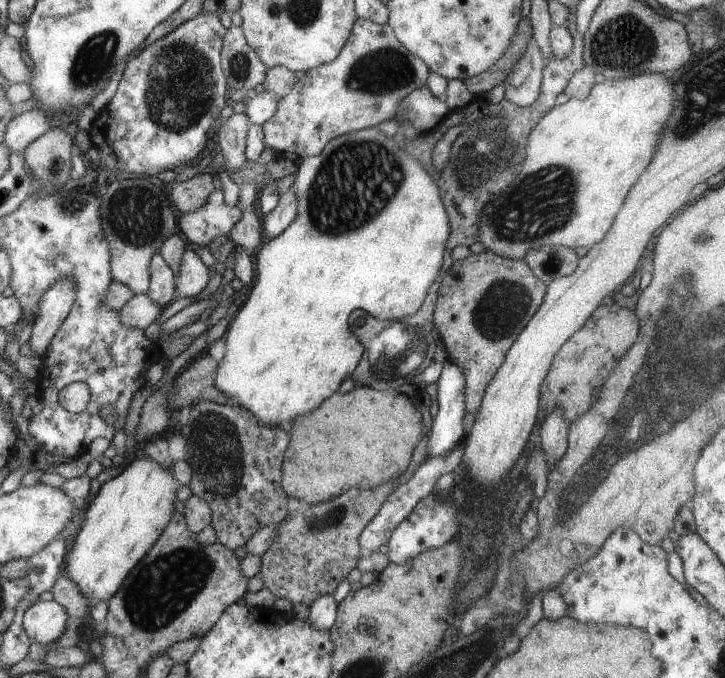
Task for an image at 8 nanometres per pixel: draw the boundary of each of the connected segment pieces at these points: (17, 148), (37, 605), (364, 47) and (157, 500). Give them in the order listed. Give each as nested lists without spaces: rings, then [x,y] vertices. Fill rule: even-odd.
[[[31,108],[27,112],[13,117],[7,124],[3,142],[7,145],[10,154],[21,153],[54,123],[55,119],[43,115],[36,108]]]
[[[37,600],[26,609],[22,628],[30,643],[40,645],[54,643],[64,632],[67,616],[65,610],[57,602]]]
[[[357,17],[352,35],[341,48],[340,55],[328,64],[305,71],[303,78],[293,84],[289,93],[279,98],[276,112],[262,125],[263,143],[265,147],[269,146],[275,152],[286,153],[292,158],[318,156],[333,138],[390,120],[398,102],[413,90],[423,87],[429,73],[424,61],[396,40],[396,34],[387,23],[379,25]]]
[[[147,457],[134,459],[119,476],[101,486],[85,510],[83,525],[70,540],[62,568],[90,605],[112,599],[128,573],[156,543],[173,516],[178,486],[171,469]]]

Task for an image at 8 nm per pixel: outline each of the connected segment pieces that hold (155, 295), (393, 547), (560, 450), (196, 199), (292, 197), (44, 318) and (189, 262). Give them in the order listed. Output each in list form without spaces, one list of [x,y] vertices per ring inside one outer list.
[[[158,252],[150,260],[149,270],[151,274],[151,283],[148,287],[146,296],[158,307],[163,310],[169,305],[169,300],[173,298],[173,274],[167,262]]]
[[[431,493],[417,502],[410,516],[402,521],[393,530],[391,537],[388,539],[387,548],[389,549],[386,556],[389,563],[401,565],[406,560],[413,559],[413,556],[431,548],[438,548],[449,542],[455,532],[459,533],[458,510],[453,508],[451,502],[447,502],[445,498],[437,500],[436,494]]]
[[[556,409],[550,413],[546,420],[541,424],[541,437],[540,448],[547,463],[548,472],[551,466],[554,466],[566,452],[566,437],[568,434],[568,424],[561,417],[562,411]]]
[[[199,173],[185,182],[172,183],[169,188],[169,199],[179,214],[195,211],[200,208],[208,194],[214,190],[213,176]]]
[[[287,186],[275,207],[262,216],[262,230],[267,238],[277,237],[289,224],[294,222],[298,214],[297,194],[291,186]]]
[[[61,279],[45,290],[32,325],[28,344],[35,355],[43,358],[53,334],[62,326],[75,299],[75,284],[72,279]]]
[[[185,250],[180,257],[176,277],[178,297],[198,298],[207,293],[210,271],[193,250]]]

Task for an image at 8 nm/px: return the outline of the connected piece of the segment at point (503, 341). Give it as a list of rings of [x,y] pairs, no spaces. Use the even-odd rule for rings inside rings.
[[[485,251],[480,254],[469,254],[463,260],[453,260],[449,269],[444,272],[436,293],[433,312],[433,323],[438,331],[438,339],[446,349],[446,357],[458,365],[464,382],[464,430],[469,432],[477,410],[484,397],[485,388],[504,363],[509,348],[515,343],[517,336],[524,331],[529,320],[535,315],[537,308],[544,300],[546,284],[533,275],[531,266],[523,259],[505,259]]]

